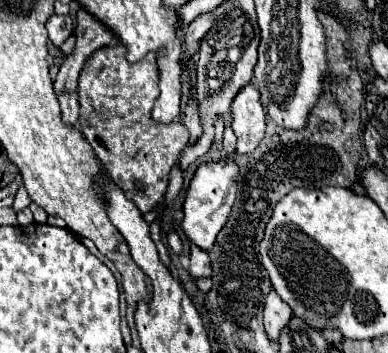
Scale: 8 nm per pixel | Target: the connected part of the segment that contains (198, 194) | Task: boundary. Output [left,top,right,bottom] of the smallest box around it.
[181,160,237,252]

